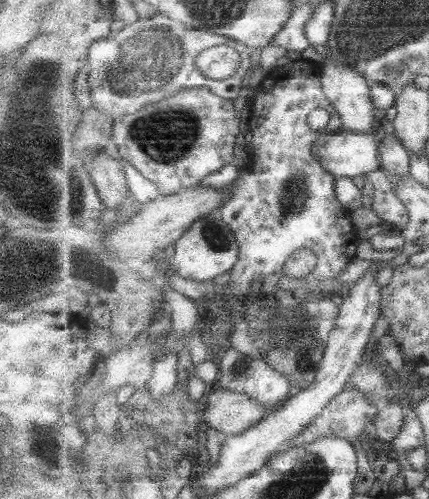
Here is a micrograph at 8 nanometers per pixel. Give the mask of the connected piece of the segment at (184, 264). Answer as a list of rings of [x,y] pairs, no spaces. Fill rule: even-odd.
[[[216,209],[208,216],[194,223],[190,230],[175,243],[175,253],[170,259],[177,275],[197,282],[214,282],[215,278],[233,271],[241,260],[241,244],[232,227],[223,218],[222,211]]]

